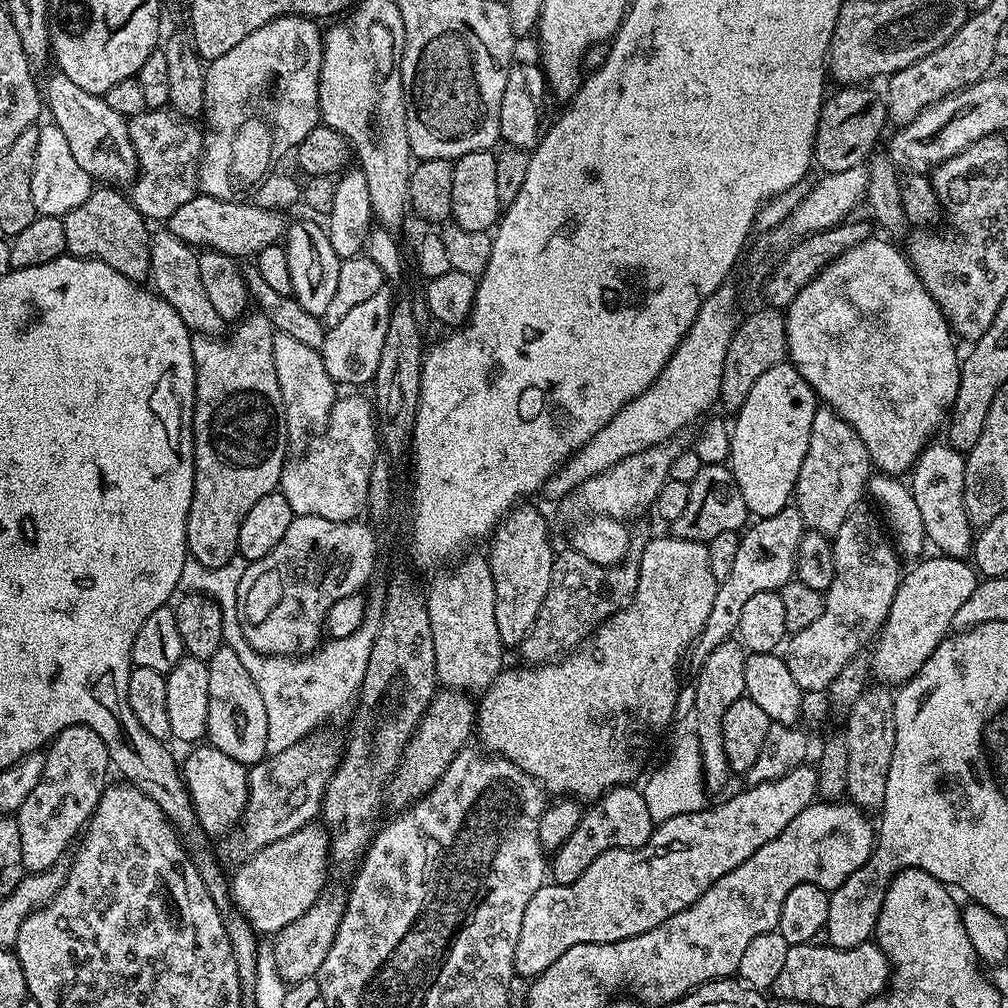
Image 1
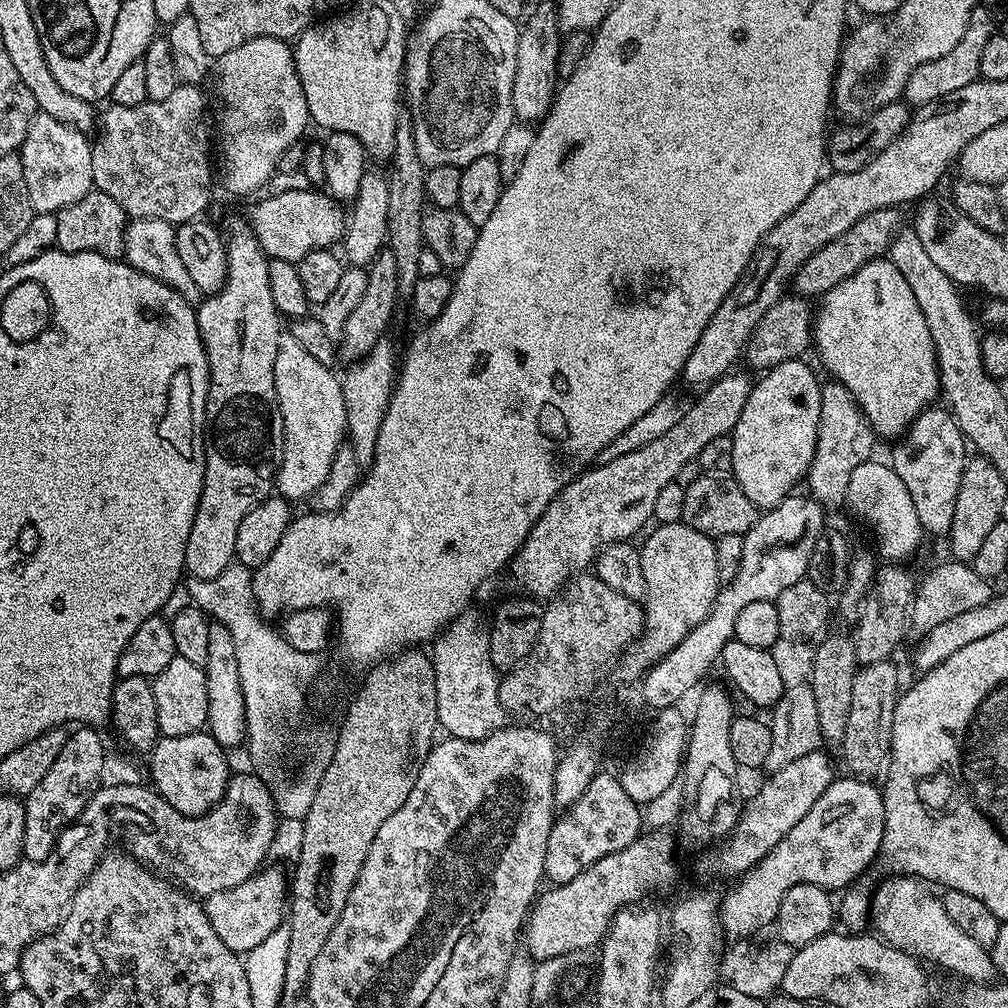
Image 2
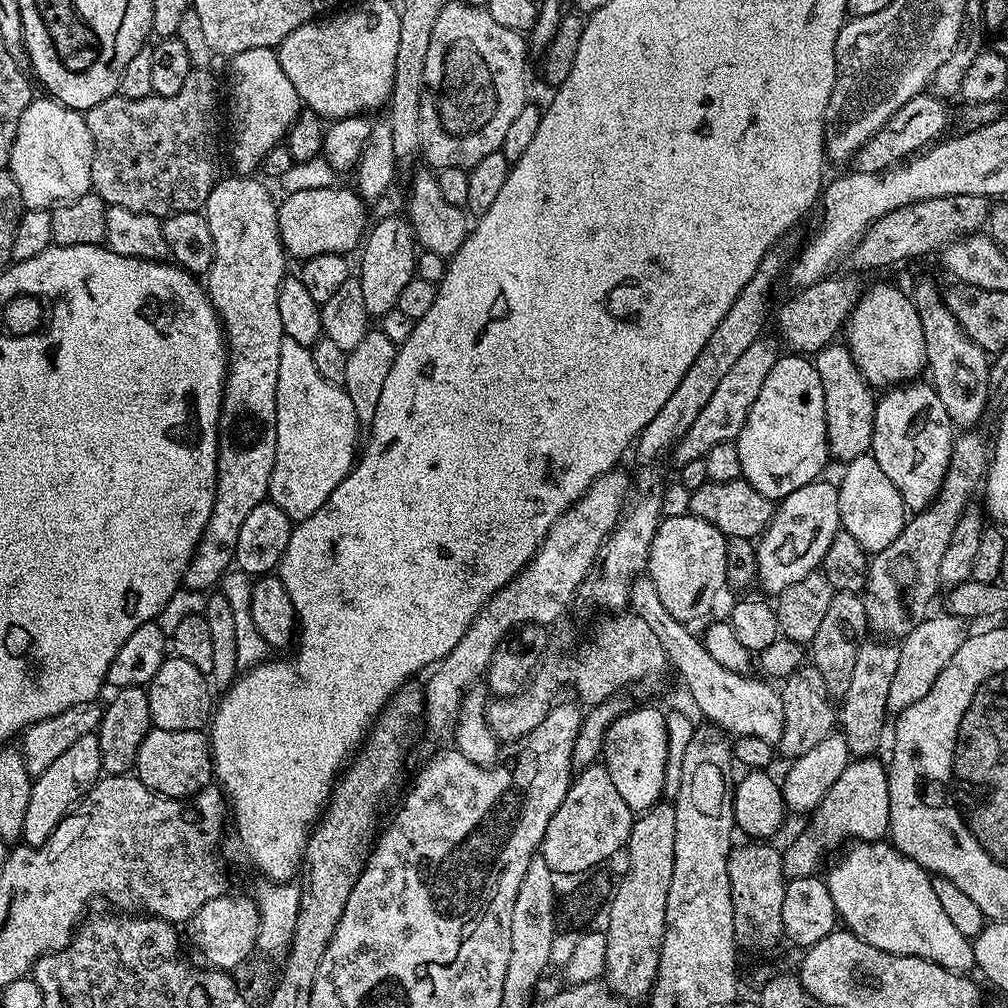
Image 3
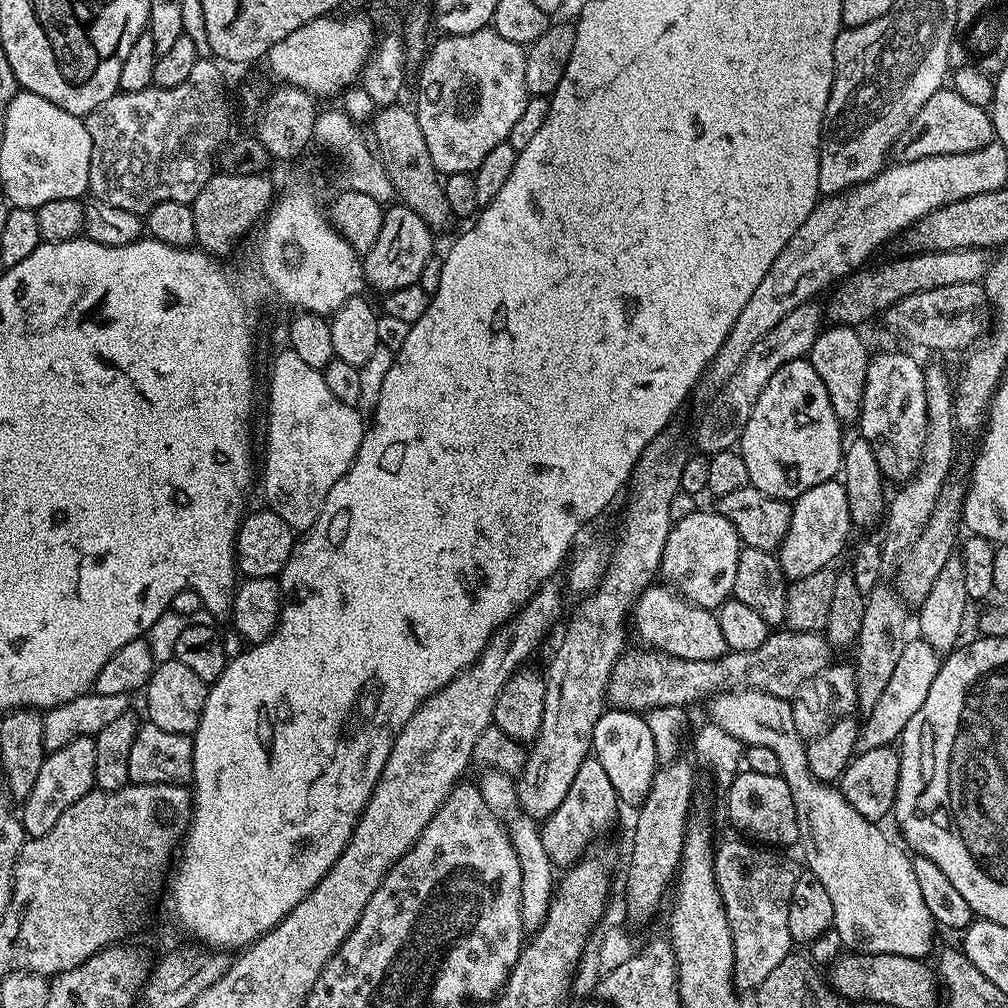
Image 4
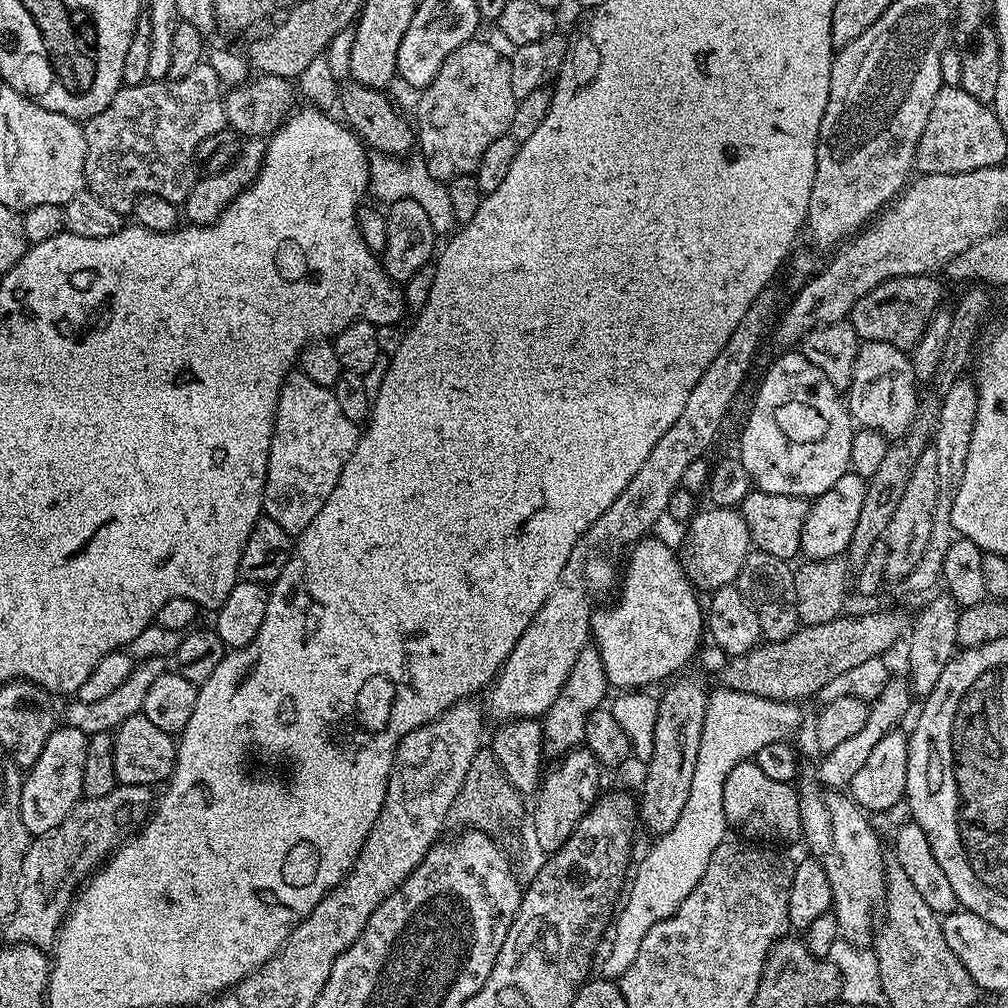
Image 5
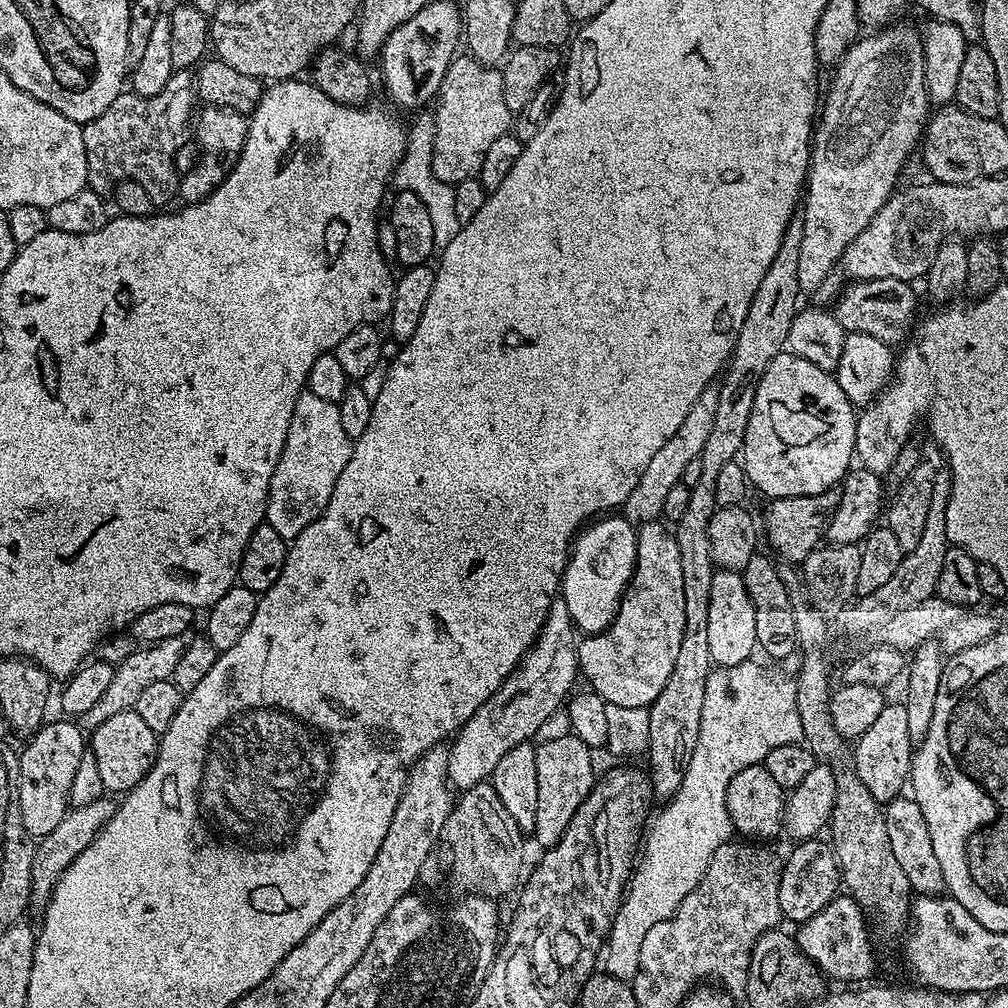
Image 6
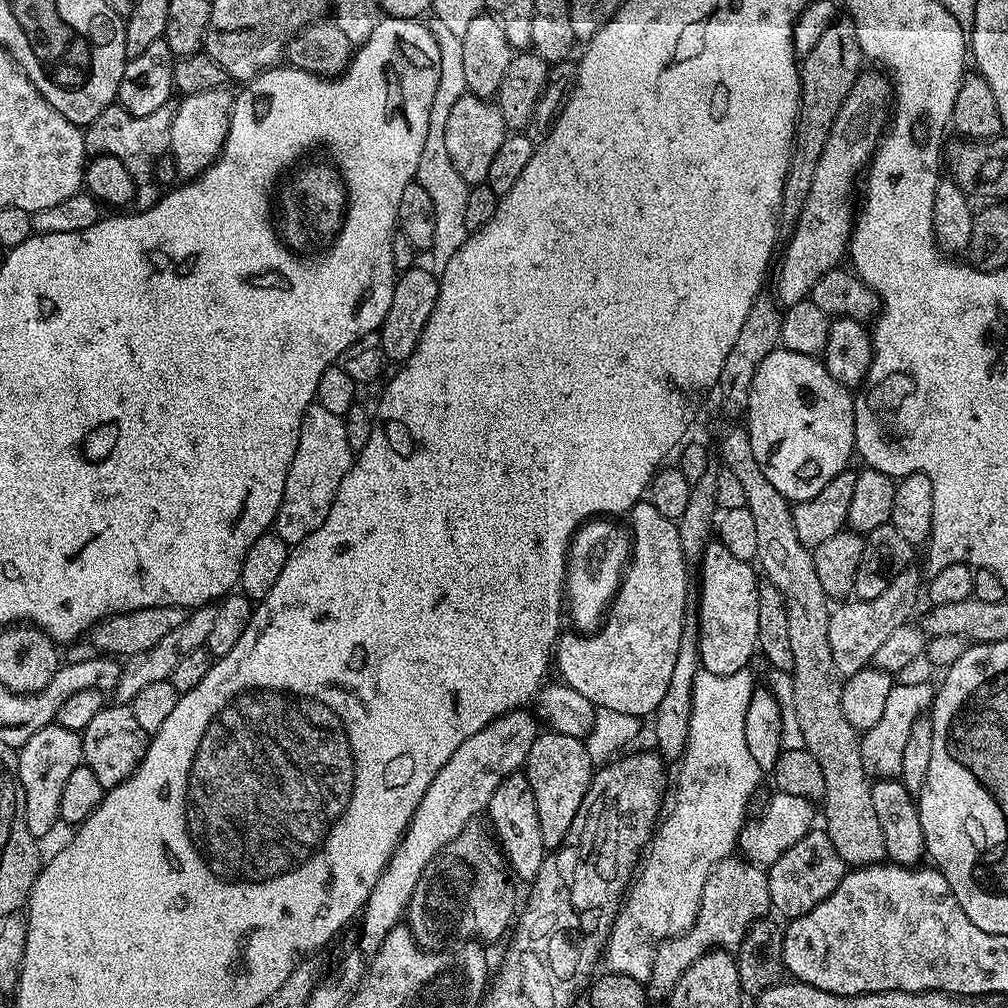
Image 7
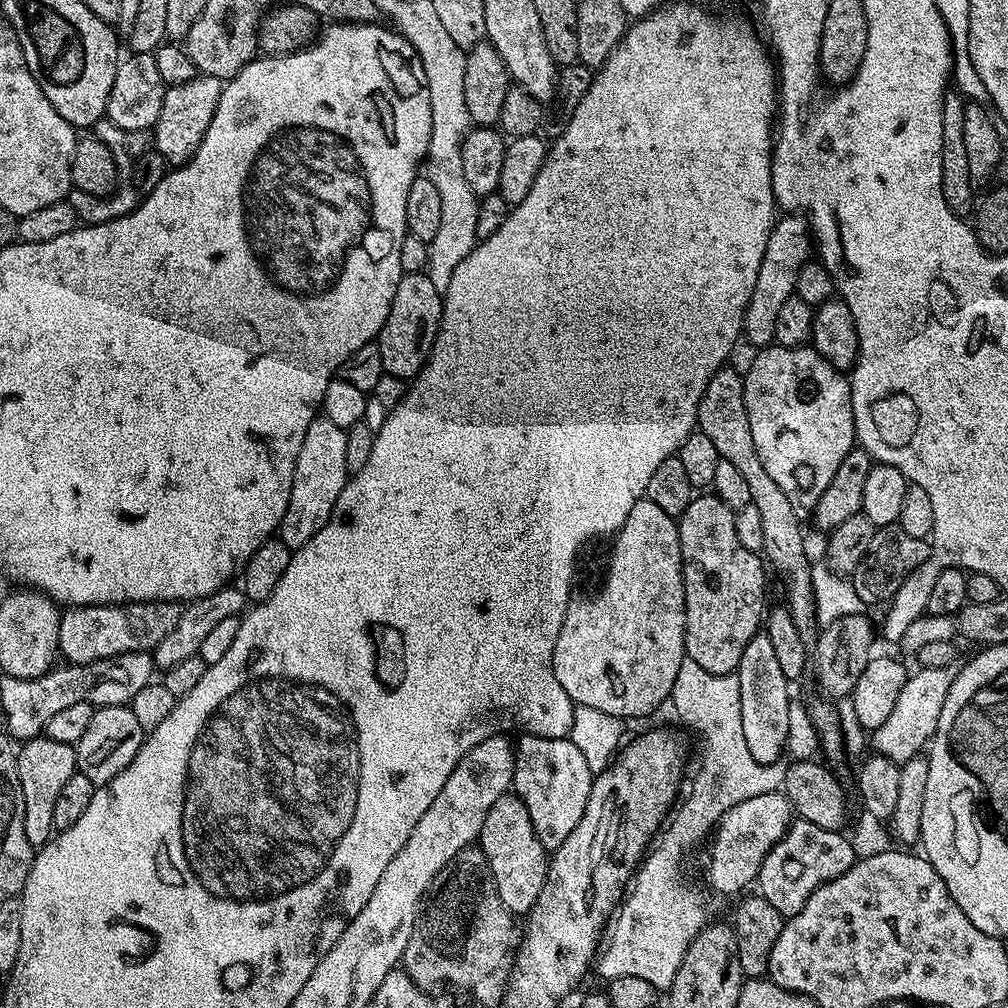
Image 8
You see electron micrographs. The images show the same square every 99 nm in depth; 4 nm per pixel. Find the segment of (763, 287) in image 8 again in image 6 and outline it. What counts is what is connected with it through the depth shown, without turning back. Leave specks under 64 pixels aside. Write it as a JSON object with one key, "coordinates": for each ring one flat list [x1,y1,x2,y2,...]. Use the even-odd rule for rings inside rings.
{"coordinates":[[899,22,889,23,881,27,873,36,857,39,856,43,848,47,848,53,835,65,836,77,832,80,832,85,828,88,828,97,823,97,822,107,818,112,818,119,814,124,814,135,812,137,812,155,810,157,810,167,806,181,806,195,802,200,802,211,804,214,804,237,802,238,802,254,798,254,798,286,801,293,812,294,822,282,826,282,828,276,837,271,842,254,866,226,870,226,870,218,882,210,882,206,890,199,894,189,897,187,896,179,900,176,900,171,904,168,904,163,908,160,908,155,912,151,917,151,918,145,922,140,922,133,926,127,926,121,930,116,930,97,928,87,924,81,924,41,921,33,915,32,908,24,898,24]]}

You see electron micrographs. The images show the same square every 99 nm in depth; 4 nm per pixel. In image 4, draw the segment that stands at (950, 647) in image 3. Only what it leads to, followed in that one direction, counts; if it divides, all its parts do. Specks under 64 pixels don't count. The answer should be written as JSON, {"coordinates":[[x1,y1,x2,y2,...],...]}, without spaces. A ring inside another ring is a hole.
{"coordinates":[[909,639,902,650,902,658,894,665,894,674,890,674,890,682,886,682,886,690,874,702,874,710,863,717,860,726,860,737,856,743,857,753,875,748,887,748,895,745,906,730,906,722,922,710,922,702,926,702,926,694,930,694,930,682,938,674,942,660,935,648,931,648,925,640]]}

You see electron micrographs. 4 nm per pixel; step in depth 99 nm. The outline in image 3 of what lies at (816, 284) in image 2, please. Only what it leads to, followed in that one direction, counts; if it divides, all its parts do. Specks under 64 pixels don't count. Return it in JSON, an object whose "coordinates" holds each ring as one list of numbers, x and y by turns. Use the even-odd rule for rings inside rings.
{"coordinates":[[958,194,914,202,890,214,882,214,882,218,872,223,848,249,846,261,853,268,849,269,861,274,860,272,872,272,875,268,900,264,912,256,924,256,927,252,939,253,952,240,979,233,989,223,989,211,989,197]]}

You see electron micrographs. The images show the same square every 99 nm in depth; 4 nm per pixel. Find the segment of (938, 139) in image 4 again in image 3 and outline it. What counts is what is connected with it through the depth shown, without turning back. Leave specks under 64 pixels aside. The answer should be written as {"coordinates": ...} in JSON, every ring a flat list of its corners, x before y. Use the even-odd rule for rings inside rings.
{"coordinates":[[921,94,910,98,906,106,894,113,878,134,870,138,852,157,850,164,857,172,887,172,889,168,905,161,913,154,927,149,937,139,935,137,944,128,944,119,948,116,948,108,943,99,931,94]]}

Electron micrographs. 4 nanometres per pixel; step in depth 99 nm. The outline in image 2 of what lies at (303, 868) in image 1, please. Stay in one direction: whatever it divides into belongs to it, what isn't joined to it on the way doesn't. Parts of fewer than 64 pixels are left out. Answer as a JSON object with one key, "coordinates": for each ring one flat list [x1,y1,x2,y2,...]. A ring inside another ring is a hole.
{"coordinates":[[261,867,256,875,246,878,242,886,234,886,230,890,218,890,218,894,210,894,203,901,204,913,210,918,210,926,226,942,231,952,246,954,254,950,265,938,270,938,278,925,285,923,286,905,290,900,290,884,284,880,284,872,280,868]]}

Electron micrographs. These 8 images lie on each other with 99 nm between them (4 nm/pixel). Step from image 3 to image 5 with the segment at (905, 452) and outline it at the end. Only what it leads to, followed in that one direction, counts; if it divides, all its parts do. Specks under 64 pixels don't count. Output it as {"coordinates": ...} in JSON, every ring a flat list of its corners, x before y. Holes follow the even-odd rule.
{"coordinates":[[863,341,854,358,854,374,846,389,846,407,849,416,861,429,869,432,880,432,886,438,899,438,907,432,916,417,918,407,918,381,909,353,898,346,890,346,890,342]]}

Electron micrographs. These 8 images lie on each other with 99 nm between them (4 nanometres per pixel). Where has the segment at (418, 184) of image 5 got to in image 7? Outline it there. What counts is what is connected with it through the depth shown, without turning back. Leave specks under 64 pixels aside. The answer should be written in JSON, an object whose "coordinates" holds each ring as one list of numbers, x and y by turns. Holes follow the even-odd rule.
{"coordinates":[[433,19,430,24,432,36,436,39,440,51,440,69,438,70,438,86,434,90,434,102,430,106,430,122,426,130,426,146,420,155,415,183,420,184,430,194,430,202,434,202,434,242,430,249,431,267,443,270,446,262,458,254,462,242,466,242,469,232,466,230,466,198,470,185,454,170,450,156,446,154,446,118,450,118,450,110,454,102,468,92,466,74,462,63,462,42,460,37,442,26,442,22]]}

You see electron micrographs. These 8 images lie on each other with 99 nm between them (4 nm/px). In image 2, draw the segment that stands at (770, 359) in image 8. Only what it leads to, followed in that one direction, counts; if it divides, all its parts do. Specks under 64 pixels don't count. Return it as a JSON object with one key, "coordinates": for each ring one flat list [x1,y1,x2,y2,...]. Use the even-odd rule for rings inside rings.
{"coordinates":[[803,359,787,360,777,366,777,368,767,369,763,373,761,380,757,379,753,383,750,390,750,398,746,398,746,406,742,410,742,418,738,418,736,429,733,430,731,438,734,442,734,466,732,467,732,476,735,479,737,486,746,494,746,498,750,498,750,502,756,504,757,509,767,510,776,504,780,504,793,491,792,488,796,483,805,479,808,467,812,465,814,458,814,450,816,449,816,435,818,434,818,414,820,413,820,385,821,381,816,380,816,376,810,369,804,365]]}

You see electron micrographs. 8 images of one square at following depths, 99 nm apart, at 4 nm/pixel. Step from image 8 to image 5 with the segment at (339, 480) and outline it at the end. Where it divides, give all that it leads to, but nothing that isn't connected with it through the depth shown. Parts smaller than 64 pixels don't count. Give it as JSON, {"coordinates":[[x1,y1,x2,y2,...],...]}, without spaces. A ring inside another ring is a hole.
{"coordinates":[[293,371,284,381,278,406,274,434,270,442,268,473,264,487,263,515,269,516,282,530,298,534,318,518,318,510,326,506,330,490,338,486,338,478,352,451,356,449,358,426,342,414,332,389,310,382,306,374]]}

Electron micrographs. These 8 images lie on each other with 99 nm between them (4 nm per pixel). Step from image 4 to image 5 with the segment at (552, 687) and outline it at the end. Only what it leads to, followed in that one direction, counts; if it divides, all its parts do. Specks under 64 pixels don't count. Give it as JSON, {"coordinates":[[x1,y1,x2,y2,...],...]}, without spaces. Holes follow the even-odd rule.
{"coordinates":[[589,646,581,650,574,666,570,666,570,674,558,690,558,698,554,698,554,706,544,713,542,725,544,732,544,752,552,758,559,758,565,752,581,747,586,734,586,722,595,708,605,703,604,695,610,692,610,685,606,678,606,670,602,666,602,658,595,647]]}

